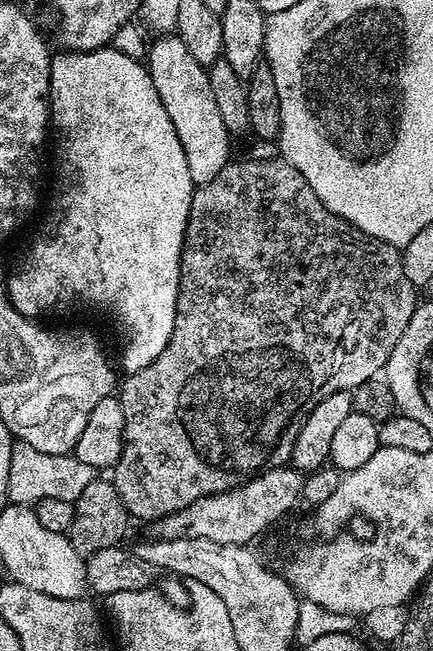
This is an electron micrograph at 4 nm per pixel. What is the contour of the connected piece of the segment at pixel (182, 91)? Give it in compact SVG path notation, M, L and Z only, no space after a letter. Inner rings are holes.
M164 34L159 38L161 40L153 44L151 41L147 49L146 67L154 82L154 90L158 90L158 98L162 98L162 106L166 106L166 114L170 114L170 122L174 122L174 130L178 130L178 142L182 142L182 154L186 154L186 166L190 170L192 183L199 186L211 182L222 171L222 166L230 163L233 141L226 130L226 122L222 122L222 114L218 114L218 102L214 102L214 90L210 90L210 78L205 65L194 59L194 54L186 50L186 42L182 42L179 36Z

